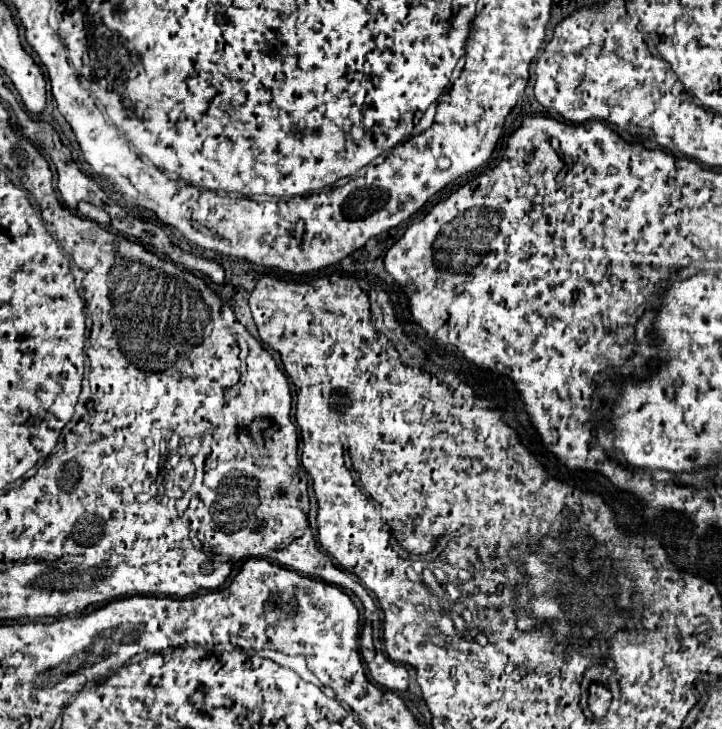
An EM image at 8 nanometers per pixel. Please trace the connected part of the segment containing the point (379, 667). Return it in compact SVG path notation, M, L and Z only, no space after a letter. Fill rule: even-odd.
M379 650L375 652L375 658L367 664L369 666L369 672L371 672L371 678L387 688L387 690L395 690L395 692L403 692L407 690L407 680L409 680L409 674L407 674L407 668L403 664L395 664L395 662L389 662L387 656Z

